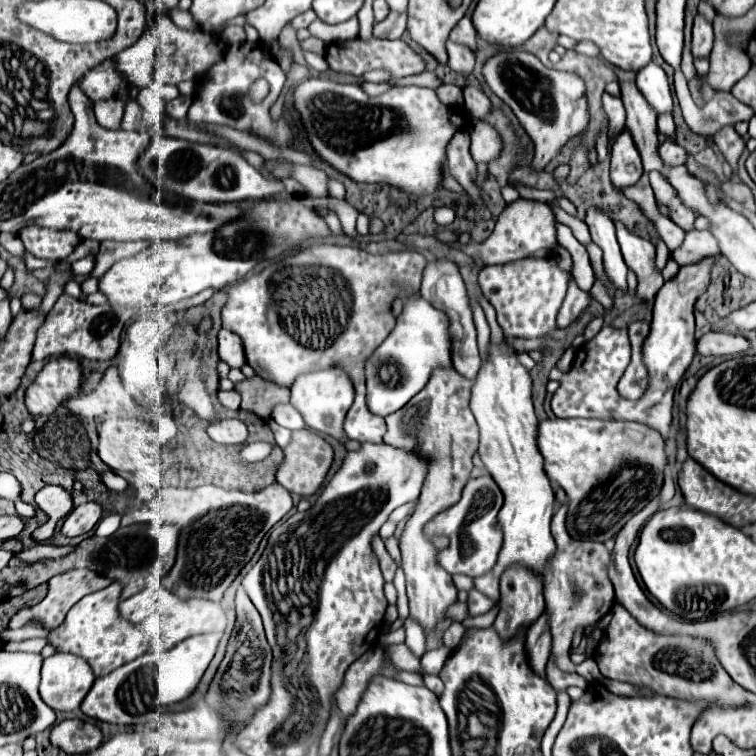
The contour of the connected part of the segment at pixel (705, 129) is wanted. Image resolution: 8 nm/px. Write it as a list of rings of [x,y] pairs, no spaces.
[[[680,69],[674,75],[674,87],[676,87],[676,95],[680,101],[684,119],[694,133],[712,137],[724,125],[732,125],[738,121],[750,121],[750,117],[754,115],[754,111],[746,107],[744,103],[736,101],[730,91],[728,93],[716,91],[712,101],[708,101],[704,109],[698,109],[690,97],[686,77],[680,73]]]

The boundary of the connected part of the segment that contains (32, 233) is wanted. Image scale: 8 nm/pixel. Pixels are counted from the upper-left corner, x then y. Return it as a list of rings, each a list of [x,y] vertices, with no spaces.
[[[26,227],[20,231],[20,239],[30,255],[49,261],[63,261],[80,243],[80,237],[72,231],[52,231],[44,227]]]

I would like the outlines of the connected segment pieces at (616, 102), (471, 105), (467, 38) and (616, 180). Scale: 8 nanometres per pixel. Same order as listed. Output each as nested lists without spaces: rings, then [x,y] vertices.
[[[607,92],[602,96],[603,109],[608,115],[609,126],[609,138],[616,139],[618,133],[625,127],[626,111],[620,97],[615,97]]]
[[[466,85],[464,89],[464,107],[468,113],[472,113],[476,119],[482,119],[490,113],[490,99],[474,85]]]
[[[464,17],[460,23],[456,23],[456,27],[454,27],[454,31],[450,33],[448,39],[454,41],[454,43],[458,43],[458,45],[468,47],[474,55],[476,55],[476,51],[478,51],[478,47],[476,47],[476,31],[474,31],[474,27],[472,27],[470,17]]]
[[[622,131],[612,147],[612,161],[610,161],[610,181],[616,191],[624,191],[626,187],[634,185],[642,175],[642,161],[640,153],[632,141],[628,131]]]

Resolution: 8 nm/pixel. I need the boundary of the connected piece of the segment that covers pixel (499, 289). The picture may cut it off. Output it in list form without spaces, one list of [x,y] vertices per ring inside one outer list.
[[[526,258],[512,265],[486,265],[480,271],[480,287],[484,297],[494,305],[498,323],[506,337],[534,339],[556,329],[556,313],[566,297],[568,273],[548,259]]]

